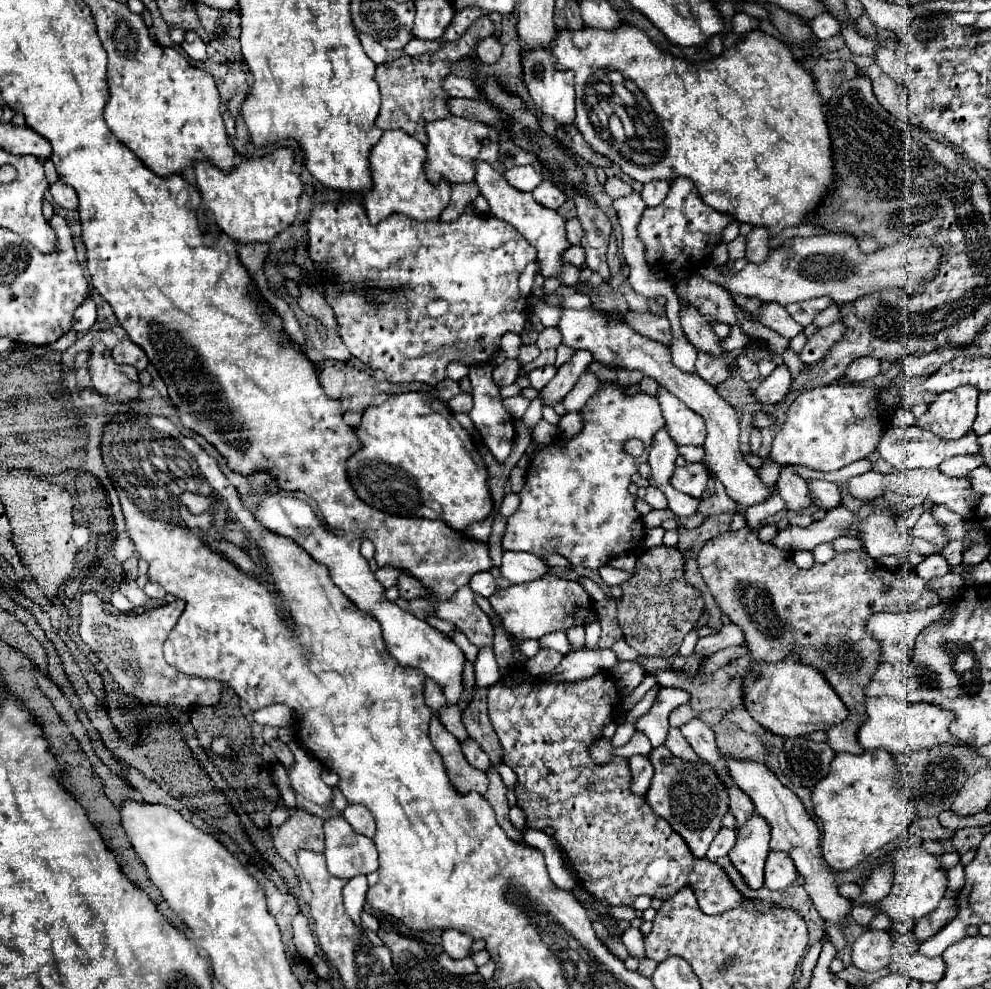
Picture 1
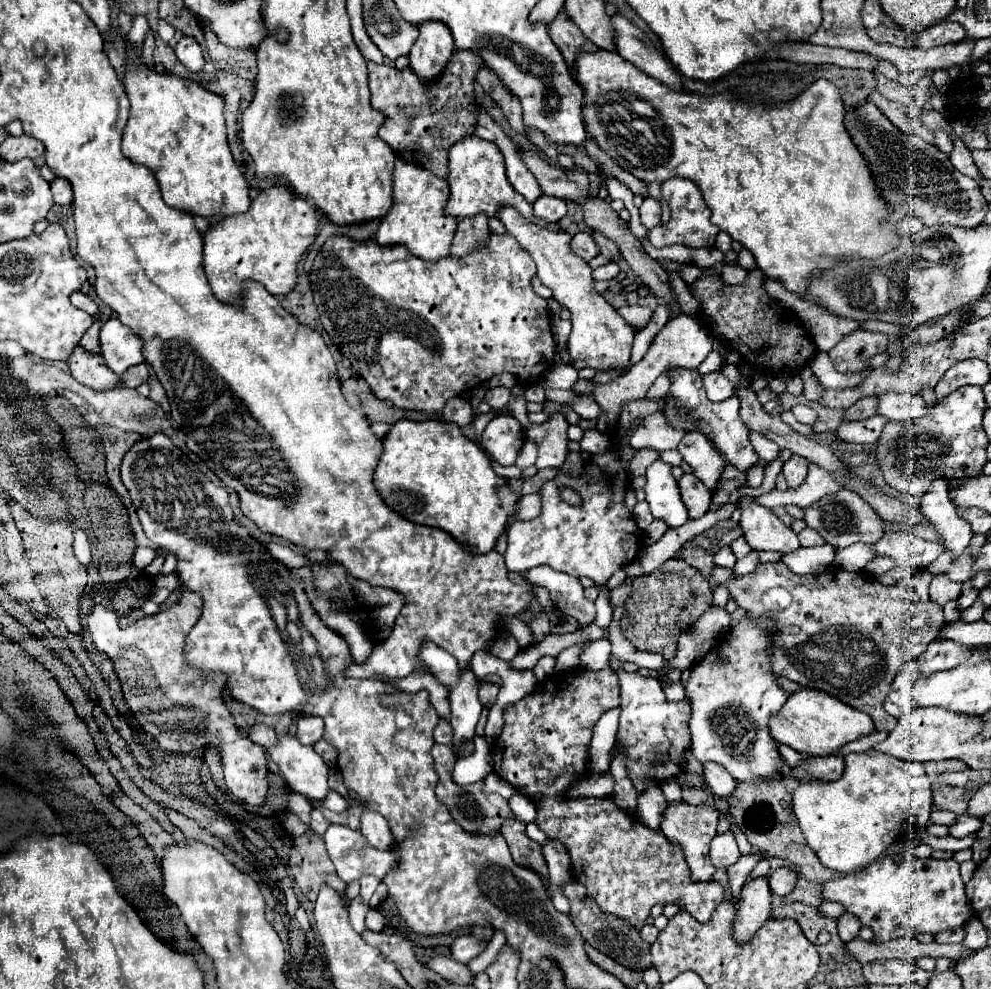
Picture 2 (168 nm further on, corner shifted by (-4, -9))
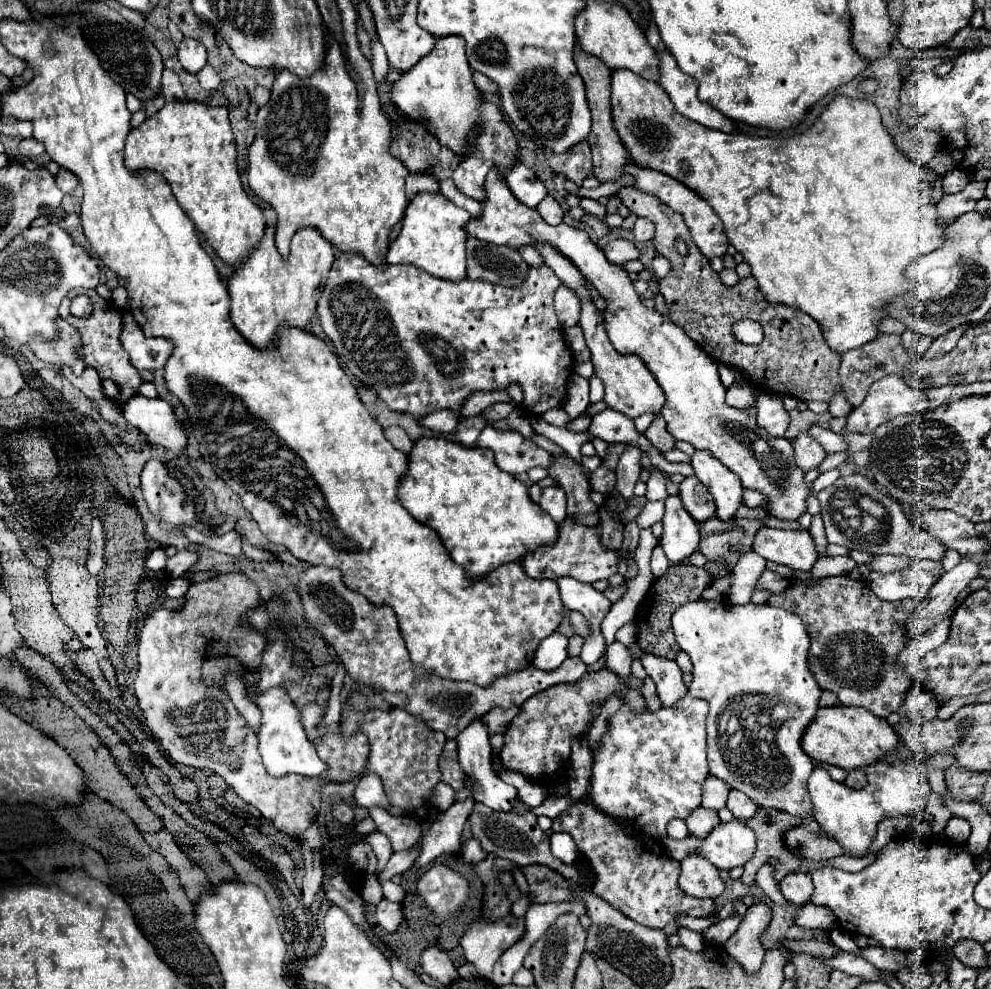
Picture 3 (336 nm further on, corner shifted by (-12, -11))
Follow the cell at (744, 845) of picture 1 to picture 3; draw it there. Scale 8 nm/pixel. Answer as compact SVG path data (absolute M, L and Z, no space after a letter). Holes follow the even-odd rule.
M765 903L751 905L747 915L743 917L739 929L733 937L729 937L721 947L727 955L731 955L745 973L757 973L763 965L765 949L761 947L761 935L771 921L771 909Z

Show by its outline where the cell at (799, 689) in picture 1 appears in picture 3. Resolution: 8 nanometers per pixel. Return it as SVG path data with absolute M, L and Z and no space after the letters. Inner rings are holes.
M821 707L813 725L805 731L801 745L805 747L807 755L817 763L827 763L841 767L845 771L861 769L883 761L889 753L899 747L901 739L895 729L885 721L869 713L867 709L853 709L853 707Z

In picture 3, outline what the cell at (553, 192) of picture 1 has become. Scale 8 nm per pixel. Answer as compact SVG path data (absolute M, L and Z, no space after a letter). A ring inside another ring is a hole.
M547 195L547 197L537 205L537 211L539 211L539 215L541 215L549 225L557 225L557 223L561 223L561 219L563 219L563 209L559 207L559 203L557 203L551 195Z

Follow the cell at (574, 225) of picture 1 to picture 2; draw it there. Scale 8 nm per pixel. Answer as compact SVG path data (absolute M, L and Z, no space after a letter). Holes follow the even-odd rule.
M589 231L577 233L577 235L573 237L573 241L571 241L571 249L573 249L575 255L583 257L585 261L589 261L589 259L593 259L595 255L599 255L599 247L597 247L597 243L593 241L593 235L591 235Z

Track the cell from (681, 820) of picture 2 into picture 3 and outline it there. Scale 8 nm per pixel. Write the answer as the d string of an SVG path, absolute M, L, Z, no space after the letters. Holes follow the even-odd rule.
M689 855L681 861L681 875L679 875L679 887L697 899L715 899L723 893L725 883L719 875L719 869L705 861L703 857Z

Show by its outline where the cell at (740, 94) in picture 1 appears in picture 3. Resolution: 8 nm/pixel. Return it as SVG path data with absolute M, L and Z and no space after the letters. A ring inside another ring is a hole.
M621 69L621 71L611 75L611 109L613 109L615 131L619 133L623 145L629 149L631 159L635 159L635 163L639 163L641 167L659 169L661 173L677 179L679 183L683 183L685 187L695 191L701 199L705 199L715 209L719 219L723 221L731 245L743 255L745 263L751 265L751 275L757 279L757 287L763 293L763 297L769 303L781 303L781 305L795 307L795 309L801 309L803 313L807 313L811 319L815 319L819 323L827 345L831 349L837 349L839 353L845 353L849 349L857 349L857 347L873 341L873 337L877 339L879 323L885 319L885 305L889 305L897 295L913 291L913 283L905 277L907 265L911 261L915 261L917 257L939 249L947 239L947 233L945 233L947 225L939 223L937 207L935 207L935 201L931 197L931 183L927 179L925 169L897 151L897 147L893 145L893 137L889 135L889 131L881 123L881 115L879 115L877 105L873 105L867 99L849 99L843 95L835 97L811 129L807 129L803 135L797 135L791 139L751 137L745 133L727 135L727 133L703 127L691 119L685 119L683 115L679 115L675 111L669 95L663 91L663 87L659 83L645 81L645 79L637 77L635 73Z

